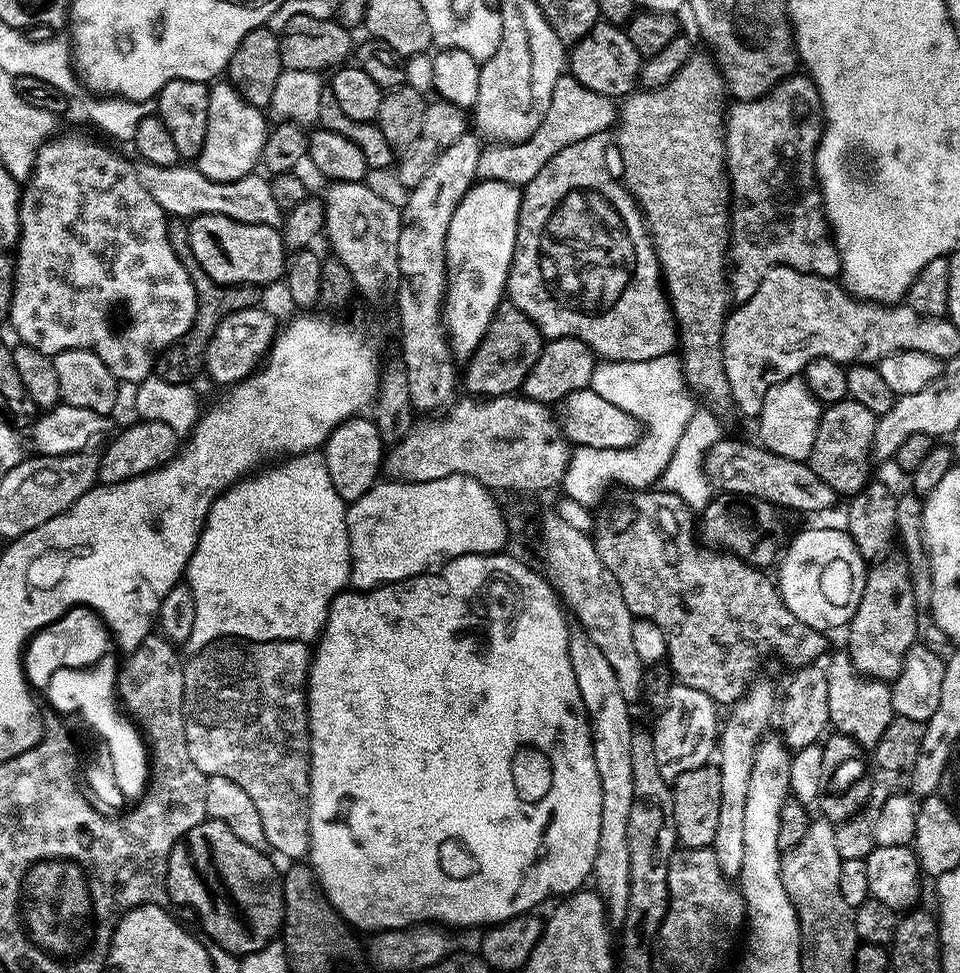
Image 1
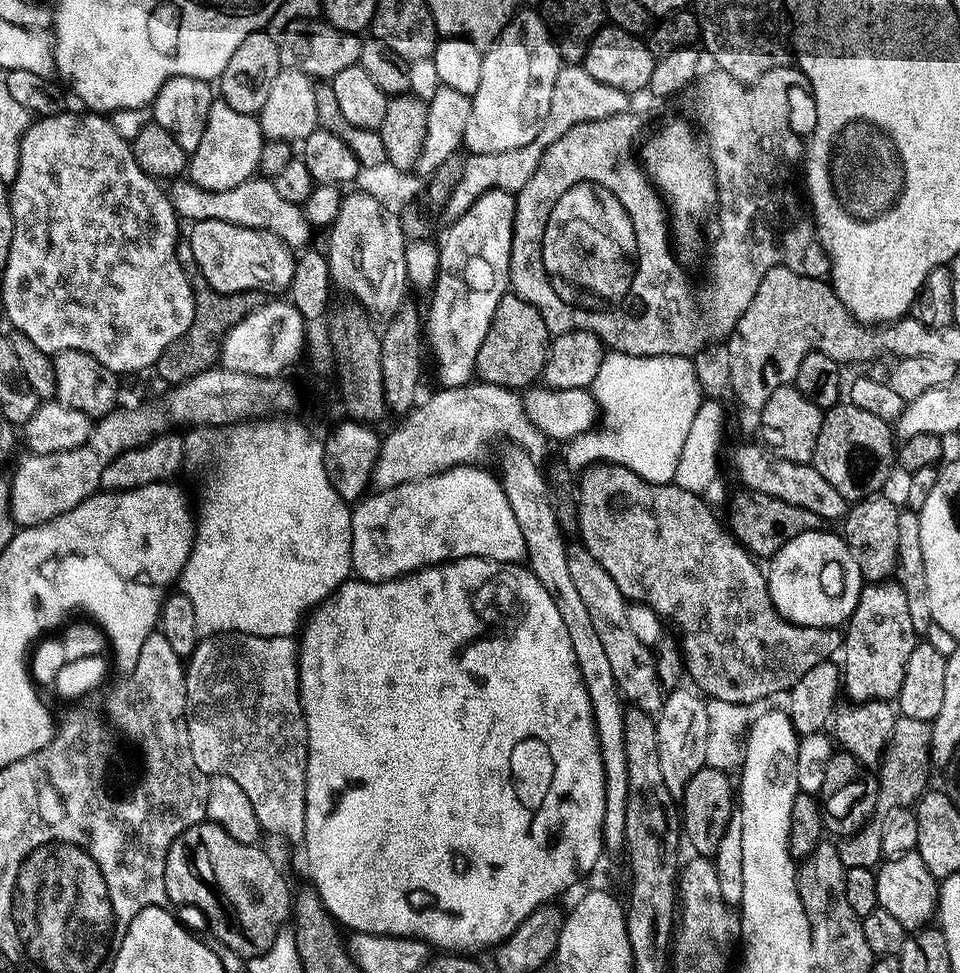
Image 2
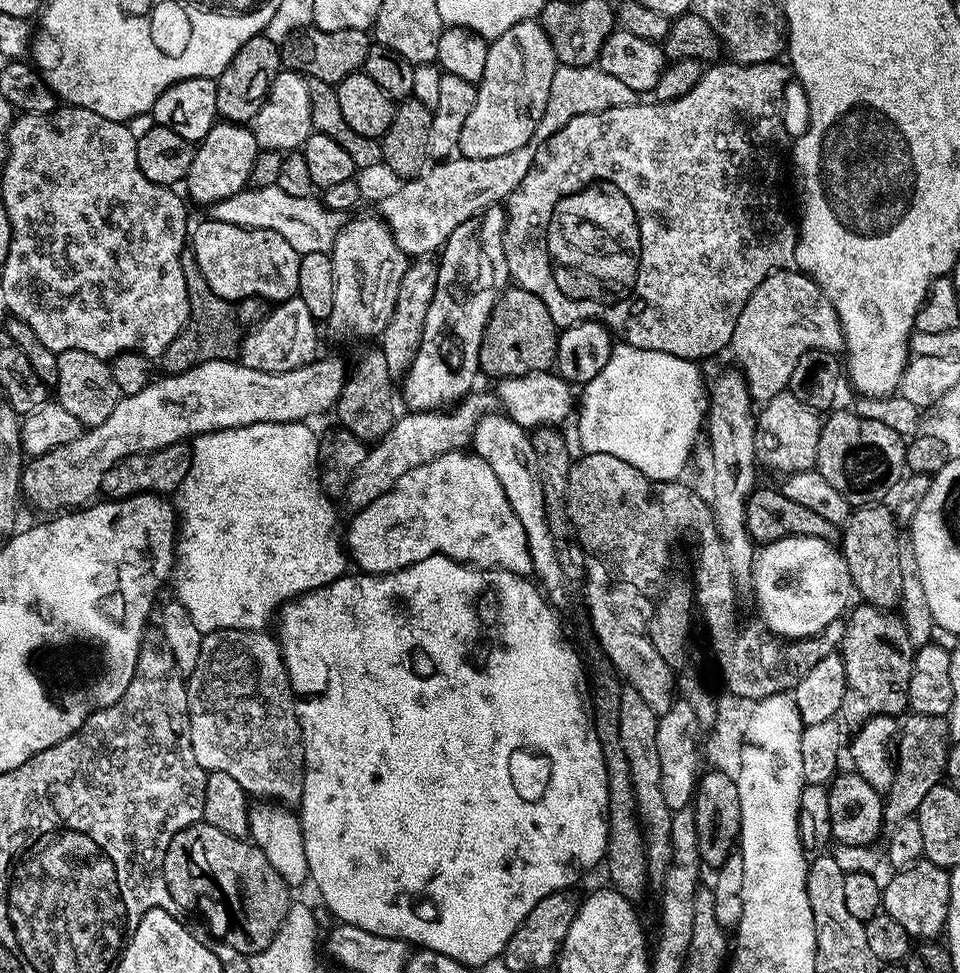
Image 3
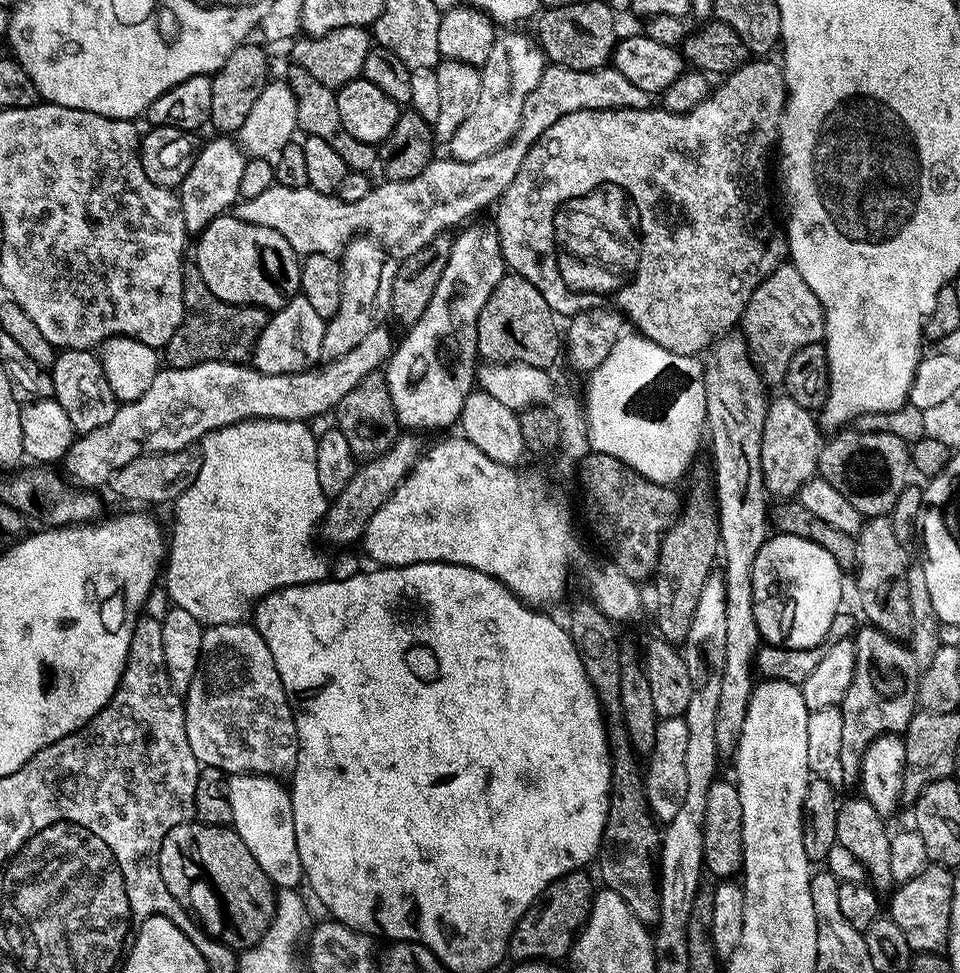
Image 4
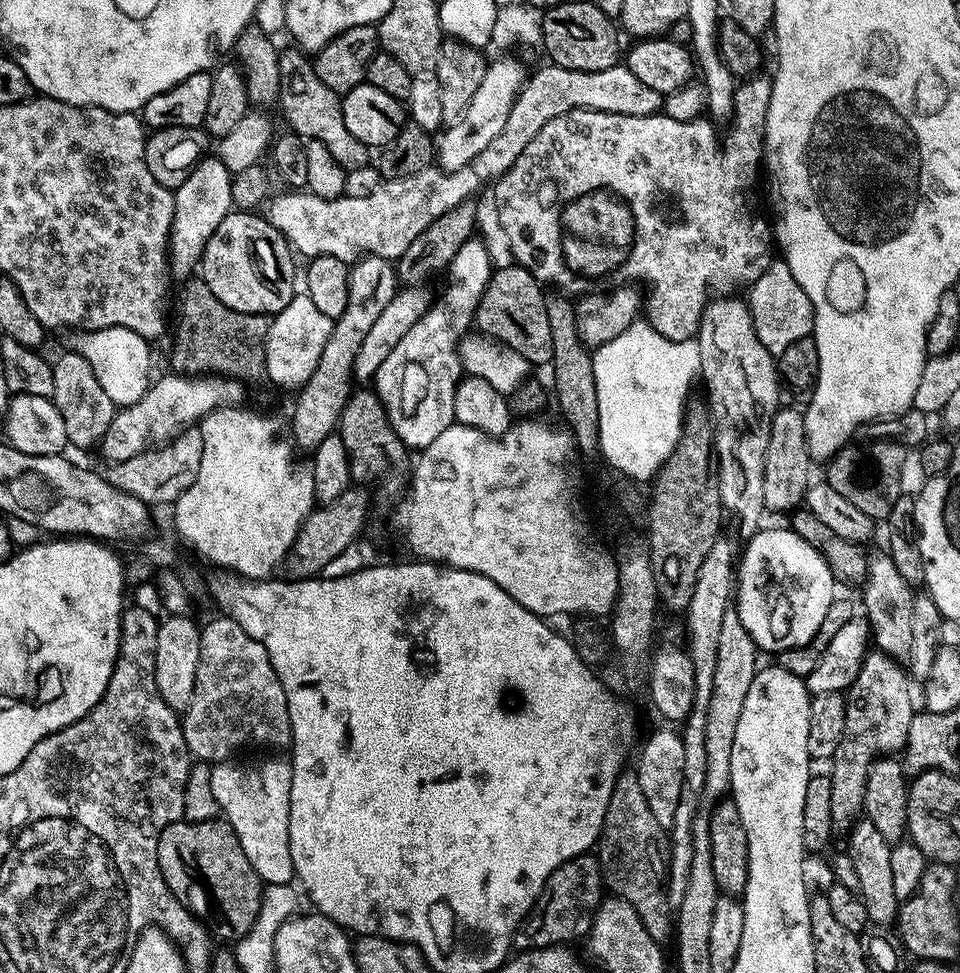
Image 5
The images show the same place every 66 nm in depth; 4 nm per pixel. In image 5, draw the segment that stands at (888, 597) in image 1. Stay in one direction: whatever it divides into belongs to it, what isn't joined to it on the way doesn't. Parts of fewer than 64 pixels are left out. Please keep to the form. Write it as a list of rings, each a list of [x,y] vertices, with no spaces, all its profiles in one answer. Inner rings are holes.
[[[869,651],[858,678],[847,689],[846,730],[836,755],[831,759],[830,818],[837,833],[847,833],[865,811],[864,795],[876,761],[899,753],[908,741],[914,707],[912,684],[903,667],[905,665],[901,661],[884,652]]]

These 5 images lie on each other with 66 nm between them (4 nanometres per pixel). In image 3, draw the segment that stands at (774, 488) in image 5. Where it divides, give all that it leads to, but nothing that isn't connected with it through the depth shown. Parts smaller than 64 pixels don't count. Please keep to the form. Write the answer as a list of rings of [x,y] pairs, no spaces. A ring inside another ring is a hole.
[[[791,391],[771,396],[758,412],[758,452],[772,468],[785,468],[791,474],[815,465],[820,445],[821,417],[810,406],[798,402]]]

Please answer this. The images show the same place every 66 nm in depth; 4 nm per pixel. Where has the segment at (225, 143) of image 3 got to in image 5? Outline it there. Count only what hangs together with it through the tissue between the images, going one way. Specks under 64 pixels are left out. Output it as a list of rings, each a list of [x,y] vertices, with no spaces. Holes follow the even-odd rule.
[[[219,158],[201,159],[193,168],[192,173],[182,182],[182,186],[175,189],[174,218],[172,219],[172,234],[168,238],[168,256],[170,257],[170,272],[181,278],[193,275],[194,269],[200,263],[200,256],[204,253],[206,242],[210,242],[210,234],[218,230],[222,218],[226,218],[233,211],[232,178]]]

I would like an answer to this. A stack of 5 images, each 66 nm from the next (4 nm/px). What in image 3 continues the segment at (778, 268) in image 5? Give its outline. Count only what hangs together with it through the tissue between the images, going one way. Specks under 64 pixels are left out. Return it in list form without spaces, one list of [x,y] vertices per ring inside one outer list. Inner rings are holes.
[[[777,270],[756,287],[742,314],[736,319],[730,352],[736,355],[736,360],[740,363],[739,371],[753,401],[767,402],[771,396],[776,396],[789,387],[794,366],[805,352],[823,350],[836,354],[841,351],[843,343],[844,334],[840,330],[840,320],[832,309],[831,302],[820,291],[820,285],[799,270]]]

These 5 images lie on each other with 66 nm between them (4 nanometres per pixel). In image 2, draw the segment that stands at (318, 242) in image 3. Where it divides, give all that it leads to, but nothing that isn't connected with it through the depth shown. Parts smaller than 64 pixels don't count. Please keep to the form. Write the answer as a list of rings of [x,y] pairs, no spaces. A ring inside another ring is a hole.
[[[176,178],[171,181],[167,194],[177,217],[185,221],[186,219],[188,222],[221,220],[246,226],[248,229],[262,229],[283,238],[284,243],[293,250],[303,249],[314,231],[313,225],[304,215],[303,207],[299,204],[291,204],[282,198],[275,190],[273,181],[268,178],[253,178],[234,186],[234,190],[214,190],[213,192],[202,190],[202,186],[193,184],[187,178]]]

